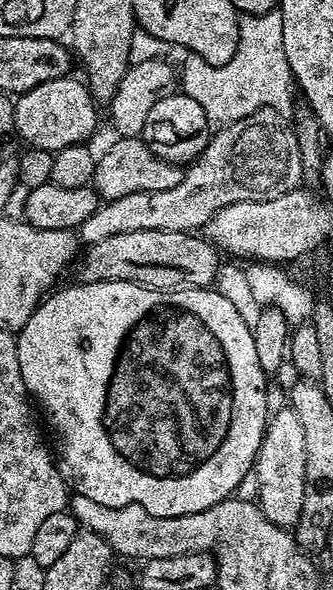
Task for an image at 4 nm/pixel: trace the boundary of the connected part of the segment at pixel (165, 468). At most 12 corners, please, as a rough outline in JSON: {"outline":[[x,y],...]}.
{"outline":[[76,282],[16,336],[75,495],[229,499],[270,417],[212,288]]}

